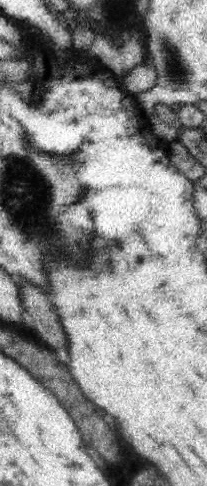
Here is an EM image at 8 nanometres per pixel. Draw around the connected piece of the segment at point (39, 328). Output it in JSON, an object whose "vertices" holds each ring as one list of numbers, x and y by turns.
{"vertices":[[25,279,20,281,16,283,19,300,23,310,31,316,34,334,41,340,47,340,46,344,49,344,49,347,65,346,63,327,46,293]]}

